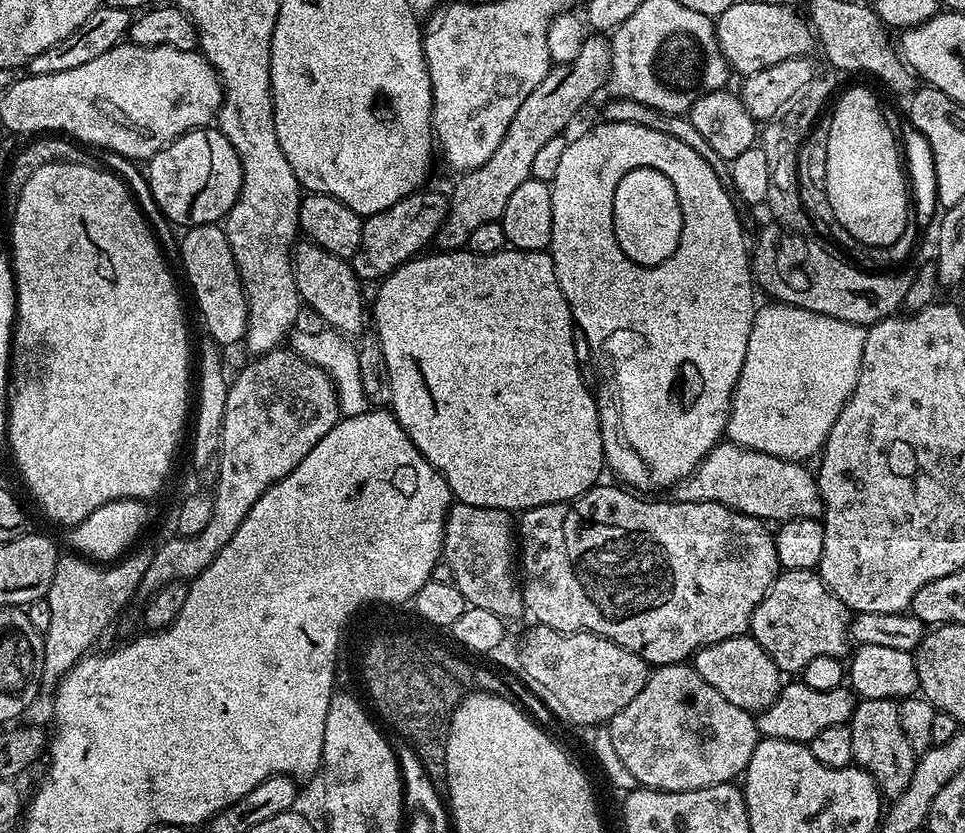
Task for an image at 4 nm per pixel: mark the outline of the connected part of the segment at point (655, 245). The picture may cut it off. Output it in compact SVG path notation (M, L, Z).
M640 167L620 176L615 187L611 218L619 249L638 265L660 265L677 249L682 234L681 203L674 184L661 171Z

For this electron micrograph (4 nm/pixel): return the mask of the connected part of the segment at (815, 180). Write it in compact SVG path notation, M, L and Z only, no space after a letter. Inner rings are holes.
M817 123L816 127L808 133L804 143L798 150L798 186L800 187L800 197L802 206L806 214L810 217L813 225L817 229L825 228L826 231L832 232L832 236L840 244L852 248L852 252L857 256L857 261L865 260L865 265L880 266L876 264L896 264L899 260L904 260L908 256L908 251L912 248L911 235L904 235L885 248L867 248L865 244L858 244L856 240L844 228L839 227L834 218L834 210L830 210L830 198L826 194L826 138L828 137L827 123ZM860 259L860 260L859 260Z

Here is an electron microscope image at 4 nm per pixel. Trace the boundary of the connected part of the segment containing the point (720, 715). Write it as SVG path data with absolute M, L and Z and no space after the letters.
M688 662L659 665L649 675L642 694L635 696L627 706L622 706L622 710L618 710L618 714L612 716L607 728L610 732L611 741L614 742L615 752L617 752L619 758L622 758L622 763L627 770L630 770L634 778L637 779L639 787L653 788L655 792L689 792L690 790L702 790L706 786L718 786L719 784L735 781L748 768L750 754L754 754L756 745L762 739L759 730L756 729L756 716L738 706L734 706L734 702L726 702L726 698L722 698L722 694L718 694L718 690L714 690L714 686L710 686L710 682L706 682L706 678L697 674L695 667Z

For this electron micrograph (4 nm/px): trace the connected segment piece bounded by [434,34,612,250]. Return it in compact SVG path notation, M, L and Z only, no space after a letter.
M592 34L585 39L582 50L574 62L557 64L552 67L530 90L526 102L518 106L518 114L514 114L514 122L510 122L510 130L502 138L498 150L482 166L463 173L459 177L456 189L450 192L448 202L448 217L444 225L436 233L435 247L440 250L460 250L465 247L482 222L500 220L506 210L506 202L522 182L526 182L532 175L534 157L539 148L550 138L561 135L564 127L583 110L588 99L599 88L603 89L608 82L608 73L612 70L612 45L603 35Z

